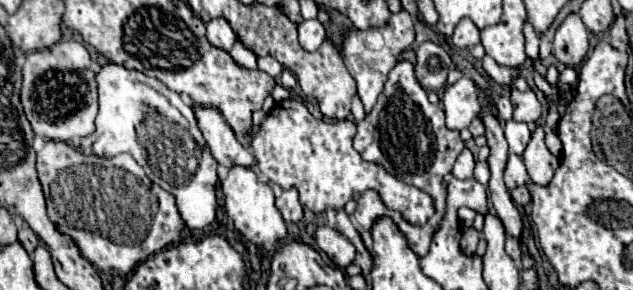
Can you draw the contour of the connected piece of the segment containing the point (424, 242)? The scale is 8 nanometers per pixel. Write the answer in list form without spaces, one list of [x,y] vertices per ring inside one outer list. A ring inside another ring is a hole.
[[[407,60],[397,62],[397,68],[393,68],[393,72],[389,74],[389,80],[385,82],[385,90],[383,90],[381,98],[377,100],[377,106],[373,108],[373,112],[367,114],[367,118],[363,122],[357,122],[357,136],[355,136],[353,144],[363,160],[381,164],[387,172],[391,172],[399,180],[409,182],[433,196],[435,214],[429,220],[429,224],[425,224],[425,228],[413,228],[413,224],[405,224],[405,220],[401,220],[401,216],[397,216],[397,212],[389,212],[389,208],[385,208],[381,204],[381,200],[377,200],[375,192],[365,192],[365,196],[361,196],[361,200],[357,200],[357,210],[355,210],[355,222],[361,228],[361,234],[367,242],[371,238],[371,228],[377,222],[377,218],[391,216],[393,222],[397,224],[399,232],[407,238],[409,248],[419,258],[423,258],[429,252],[433,234],[437,232],[441,218],[445,216],[447,186],[445,186],[443,178],[451,172],[451,168],[453,168],[457,156],[463,152],[465,144],[463,144],[459,132],[449,132],[445,128],[445,112],[441,112],[439,104],[435,106],[427,100],[427,92],[417,82],[411,62],[407,62]]]

